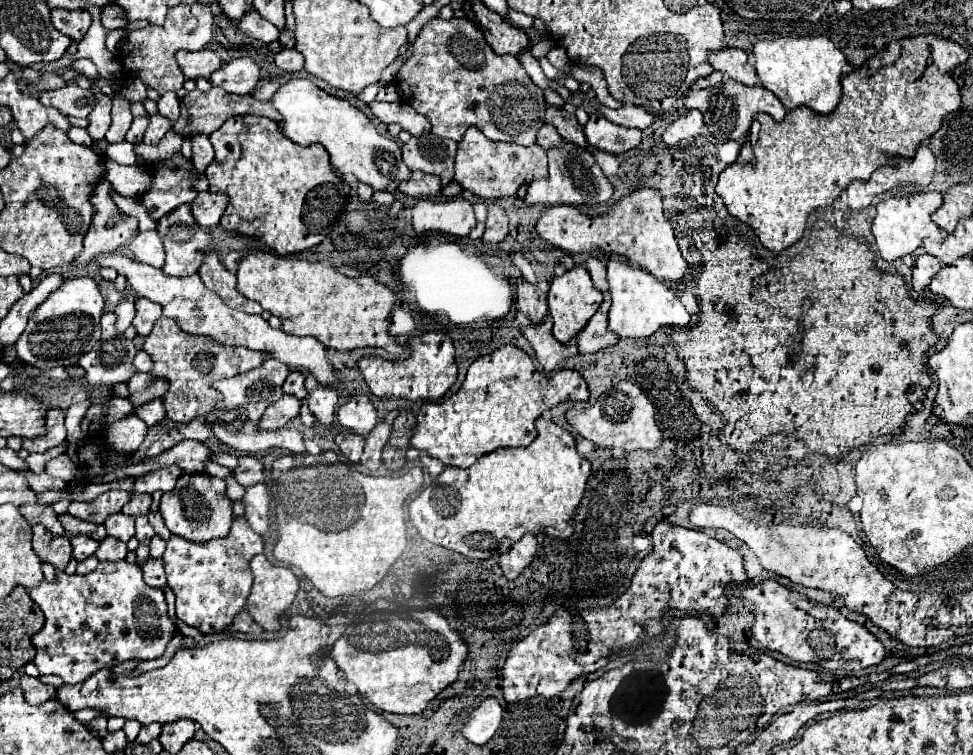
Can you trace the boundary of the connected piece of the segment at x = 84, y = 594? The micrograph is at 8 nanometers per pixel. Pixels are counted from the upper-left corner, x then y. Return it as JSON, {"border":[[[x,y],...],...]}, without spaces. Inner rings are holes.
{"border":[[[126,561],[100,563],[90,575],[66,575],[58,571],[58,583],[44,581],[40,587],[30,589],[30,597],[44,611],[46,623],[34,635],[36,647],[34,665],[42,675],[58,675],[68,685],[86,681],[90,675],[104,667],[114,667],[130,659],[158,659],[164,655],[168,641],[174,637],[176,627],[166,615],[166,599],[162,591],[152,591],[142,579],[142,569]]]}

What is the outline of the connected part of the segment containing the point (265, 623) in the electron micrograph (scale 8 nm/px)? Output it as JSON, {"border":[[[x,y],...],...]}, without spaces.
{"border":[[[256,555],[250,561],[250,567],[252,567],[252,575],[254,575],[254,587],[252,587],[246,609],[254,617],[254,621],[260,627],[264,627],[266,631],[280,631],[280,617],[284,615],[286,609],[290,609],[290,605],[294,603],[294,597],[300,589],[298,577],[288,567],[272,565],[264,555]]]}

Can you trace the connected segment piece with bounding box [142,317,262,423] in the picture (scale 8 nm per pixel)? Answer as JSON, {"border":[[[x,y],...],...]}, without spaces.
{"border":[[[166,317],[158,319],[158,325],[154,325],[152,333],[144,339],[142,349],[154,361],[150,369],[152,379],[168,379],[168,389],[160,399],[164,401],[166,417],[176,423],[188,423],[196,417],[206,417],[212,411],[212,407],[222,399],[218,391],[212,389],[214,381],[234,377],[262,365],[262,355],[256,355],[256,351],[246,347],[222,347],[212,339],[186,335],[174,319]]]}

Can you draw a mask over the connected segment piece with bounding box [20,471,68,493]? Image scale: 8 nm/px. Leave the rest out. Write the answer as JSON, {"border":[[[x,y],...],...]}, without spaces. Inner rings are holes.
{"border":[[[20,471],[28,477],[28,483],[32,487],[32,491],[36,493],[42,493],[42,491],[50,491],[50,489],[56,489],[56,491],[68,491],[68,483],[62,481],[62,479],[56,479],[56,477],[50,477],[48,473],[42,473],[42,475],[36,475],[32,471]]]}

